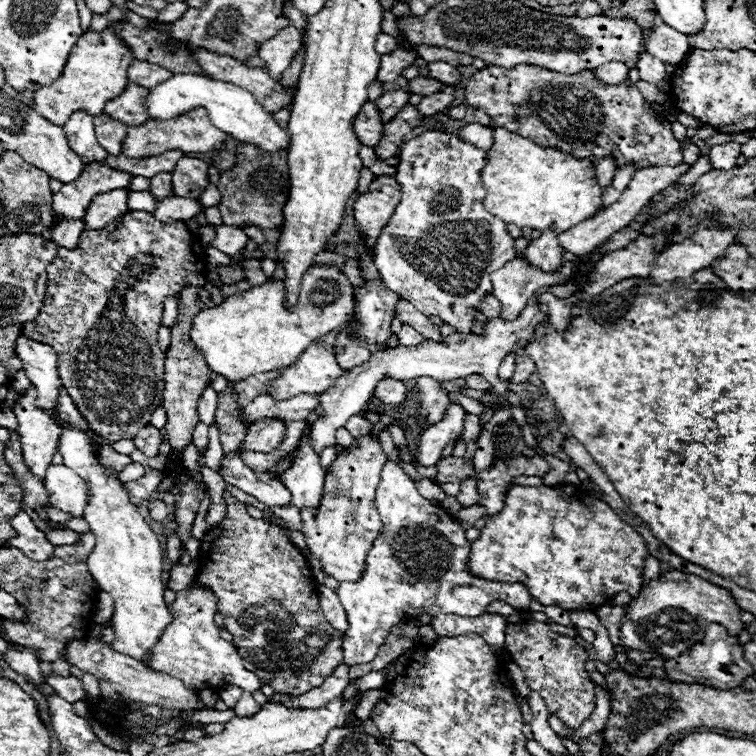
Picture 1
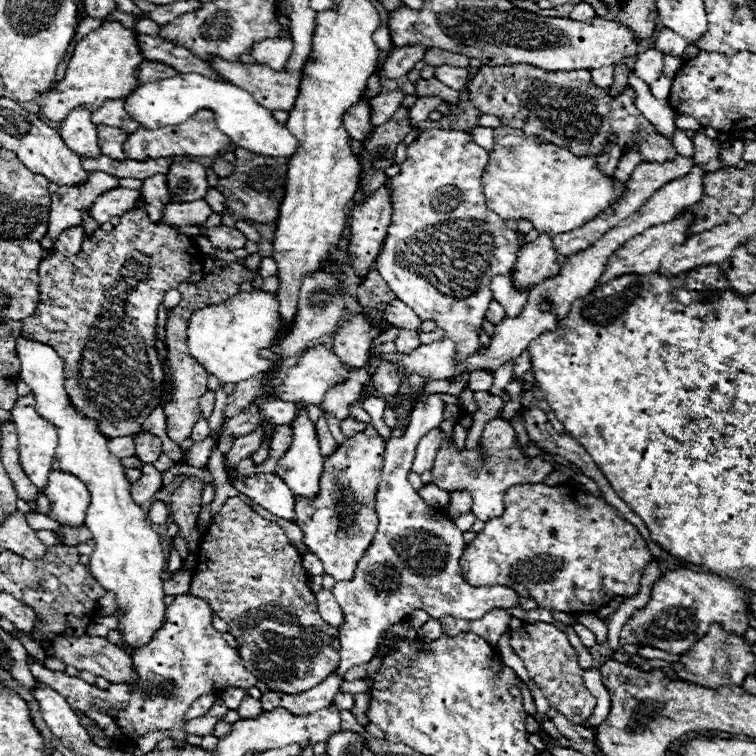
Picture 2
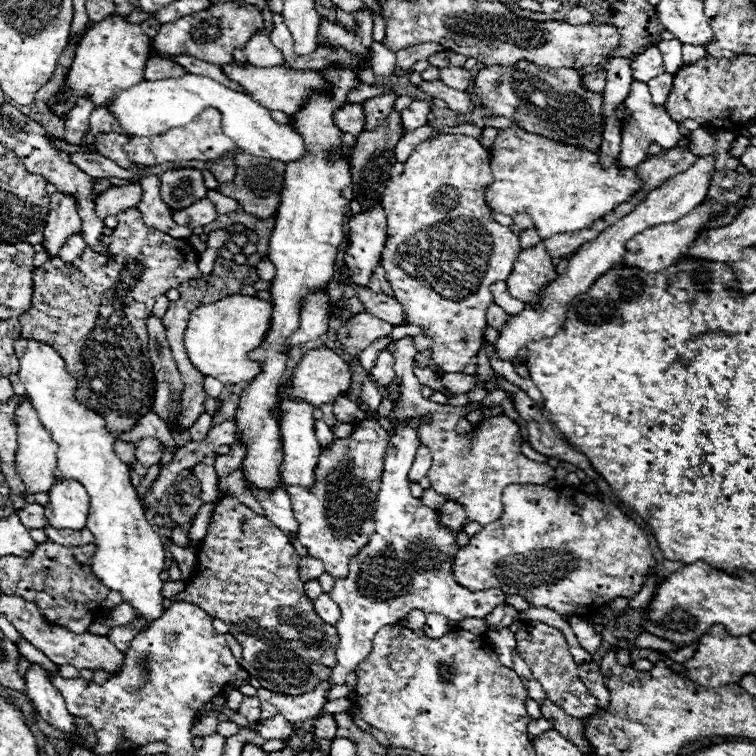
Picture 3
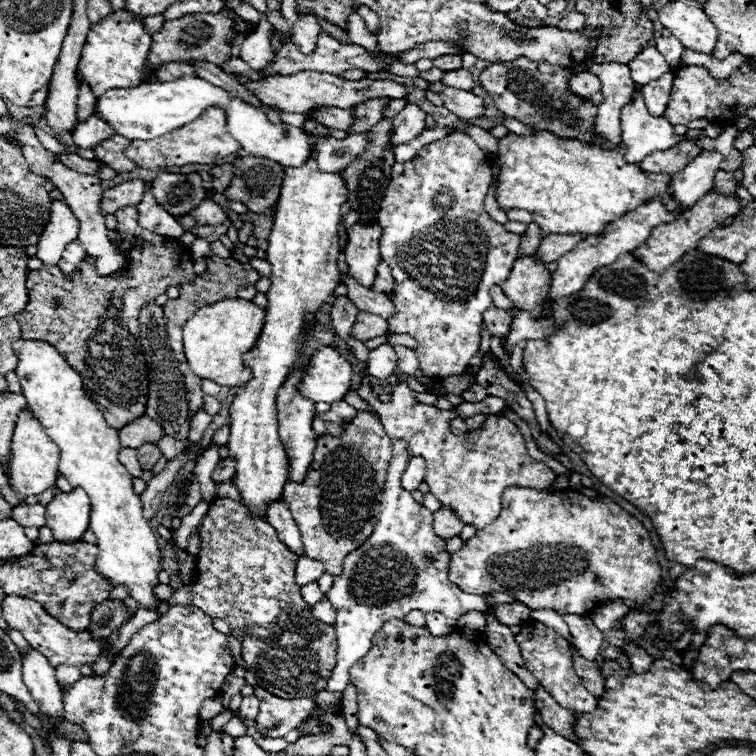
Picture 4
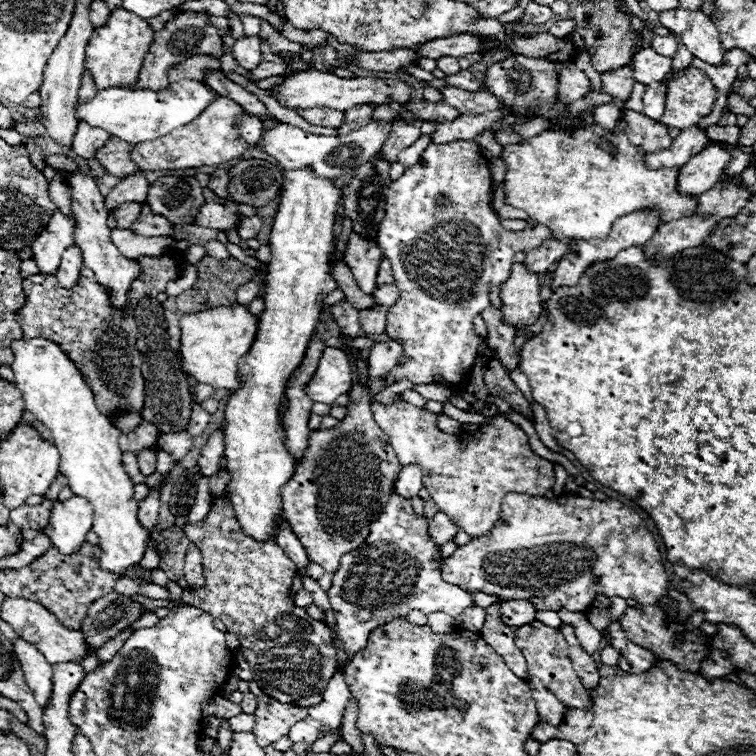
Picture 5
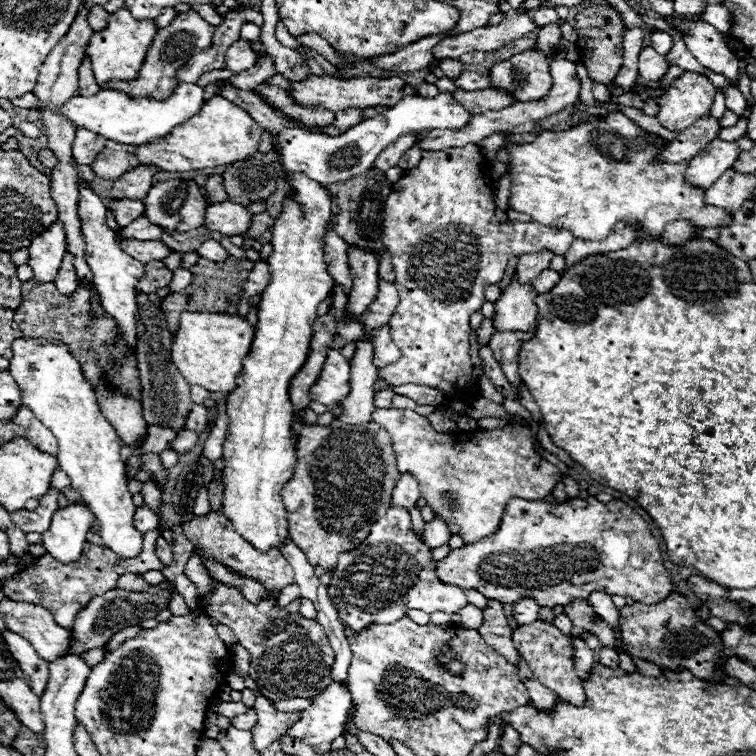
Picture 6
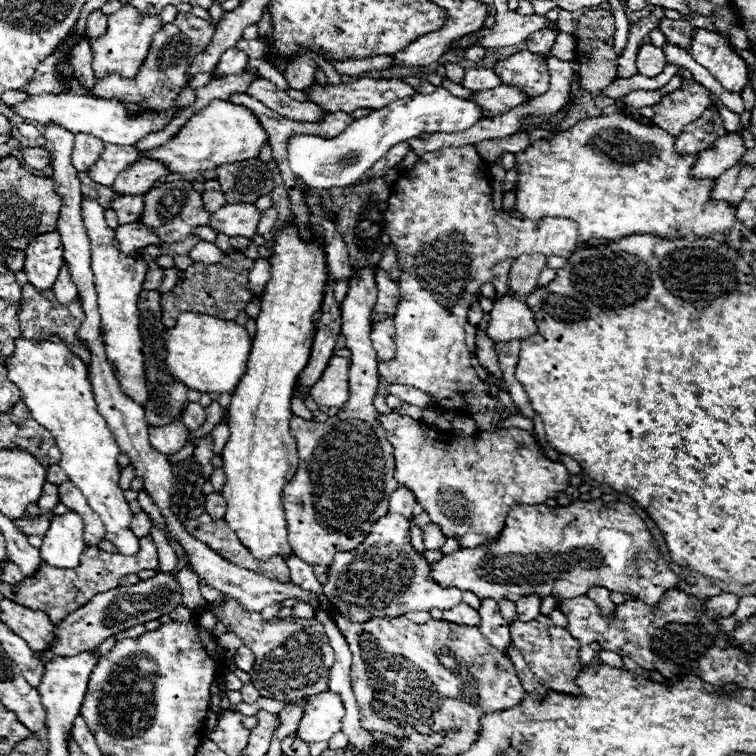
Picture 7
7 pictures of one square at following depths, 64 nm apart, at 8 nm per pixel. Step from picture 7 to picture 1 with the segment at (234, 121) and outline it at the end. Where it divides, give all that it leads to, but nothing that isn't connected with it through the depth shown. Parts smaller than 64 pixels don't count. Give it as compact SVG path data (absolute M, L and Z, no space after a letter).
M196 108L180 118L168 120L168 122L144 122L140 126L134 126L128 130L128 136L122 142L122 154L128 158L150 158L164 154L168 150L184 150L184 154L208 154L214 150L224 148L226 134L218 130L204 108Z

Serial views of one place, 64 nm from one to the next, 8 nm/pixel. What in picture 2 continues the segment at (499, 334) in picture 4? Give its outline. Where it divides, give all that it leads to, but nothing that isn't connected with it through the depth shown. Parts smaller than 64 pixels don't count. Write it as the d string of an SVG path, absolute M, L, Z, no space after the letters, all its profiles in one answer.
M494 300L492 304L488 304L488 310L486 310L486 320L490 320L492 324L498 324L504 320L504 308Z

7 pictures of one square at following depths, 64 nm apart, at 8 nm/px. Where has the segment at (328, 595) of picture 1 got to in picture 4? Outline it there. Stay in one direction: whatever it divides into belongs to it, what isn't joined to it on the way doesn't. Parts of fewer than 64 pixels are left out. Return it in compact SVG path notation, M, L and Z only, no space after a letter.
M326 598L320 600L318 604L314 604L310 610L312 610L312 616L314 616L316 620L324 622L324 624L334 624L334 620L336 620L336 612L334 612L332 604L330 604Z

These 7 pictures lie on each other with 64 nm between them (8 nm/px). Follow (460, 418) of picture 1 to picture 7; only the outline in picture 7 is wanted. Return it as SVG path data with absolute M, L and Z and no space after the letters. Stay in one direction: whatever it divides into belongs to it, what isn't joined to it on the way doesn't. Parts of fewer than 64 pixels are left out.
M398 488L390 498L388 498L388 512L390 514L404 514L408 520L412 518L412 508L414 508L416 500L412 496L412 492L408 488Z

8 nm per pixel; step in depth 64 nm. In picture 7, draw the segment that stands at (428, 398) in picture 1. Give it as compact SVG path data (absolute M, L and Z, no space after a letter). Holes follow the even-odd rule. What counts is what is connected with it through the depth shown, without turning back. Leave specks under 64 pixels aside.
M386 514L374 524L368 538L350 552L336 554L328 568L324 594L350 620L366 622L374 616L402 616L406 612L428 612L432 608L448 610L462 602L462 592L456 588L440 588L430 576L430 564L418 556L410 544L410 522L398 514ZM330 692L316 694L308 698L308 704L296 734L308 744L328 740L336 732L340 732L342 716L344 716L344 706L338 696Z

